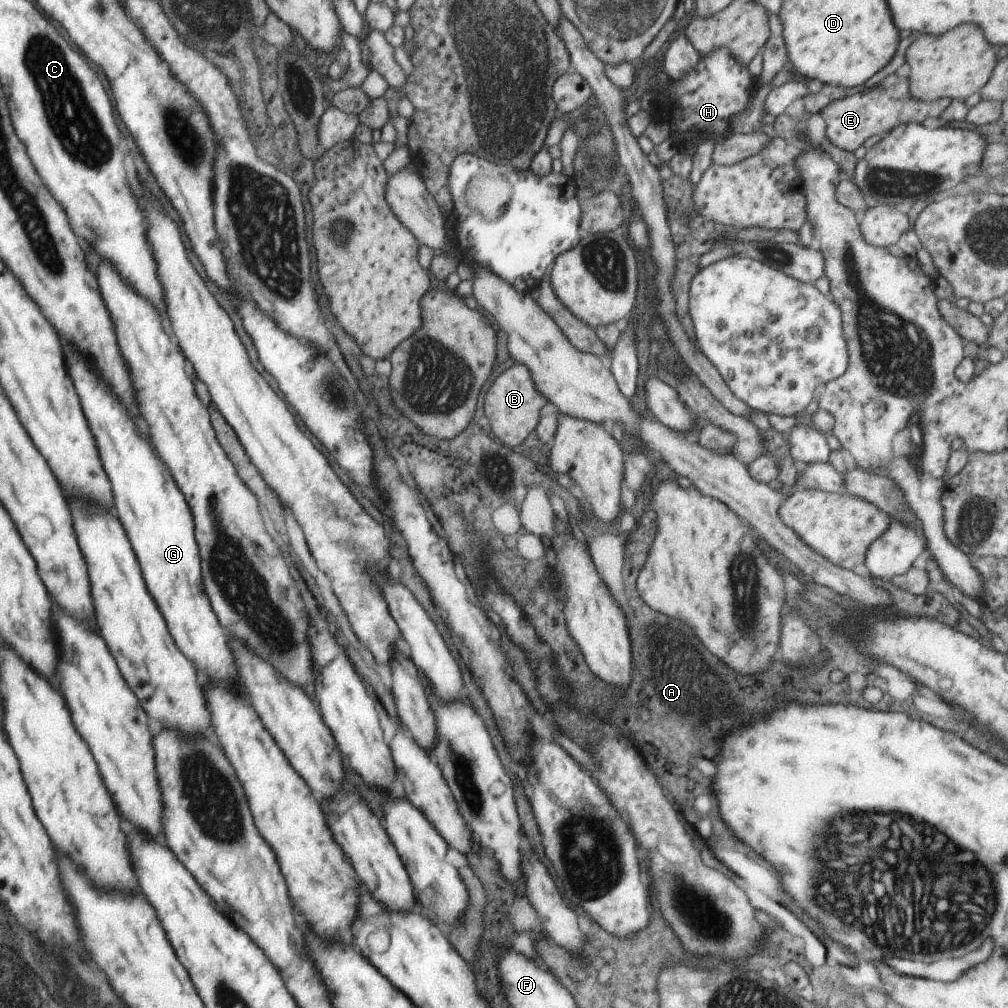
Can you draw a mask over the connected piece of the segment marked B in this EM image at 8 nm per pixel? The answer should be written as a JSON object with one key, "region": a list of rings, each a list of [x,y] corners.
{"region":[[[516,362],[502,372],[486,392],[483,406],[484,414],[490,422],[489,432],[494,432],[506,446],[518,446],[524,442],[530,430],[539,426],[540,410],[544,404],[544,393],[536,386],[534,376],[528,372],[528,366]]]}

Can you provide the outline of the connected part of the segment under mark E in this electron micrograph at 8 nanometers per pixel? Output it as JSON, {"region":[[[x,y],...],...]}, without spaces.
{"region":[[[894,74],[888,75],[876,86],[862,93],[831,102],[821,110],[819,116],[822,122],[826,122],[825,135],[832,144],[852,152],[862,146],[870,136],[876,134],[883,136],[901,125],[908,125],[908,122],[923,124],[926,118],[940,116],[951,102],[950,98],[940,98],[934,102],[916,100],[912,98],[909,78]]]}

